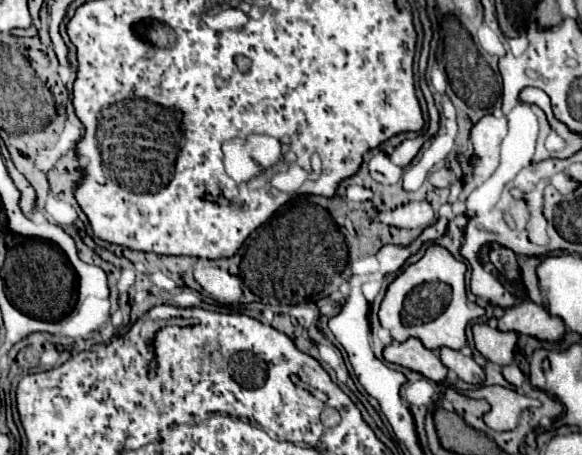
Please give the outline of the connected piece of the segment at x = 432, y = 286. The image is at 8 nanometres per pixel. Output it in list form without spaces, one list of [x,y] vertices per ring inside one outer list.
[[[430,246],[426,254],[410,264],[386,290],[378,318],[396,342],[404,342],[410,336],[418,338],[426,348],[438,350],[448,346],[460,350],[466,344],[466,324],[484,314],[478,306],[468,306],[464,290],[466,264],[456,260],[446,248]]]

